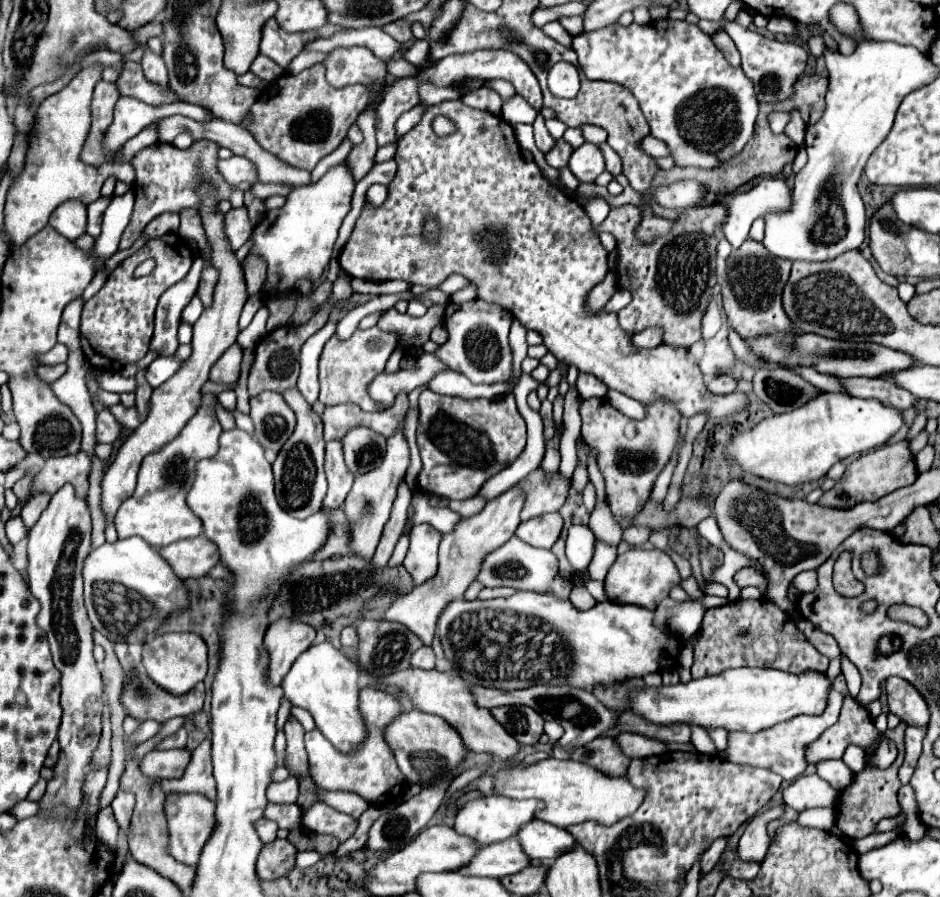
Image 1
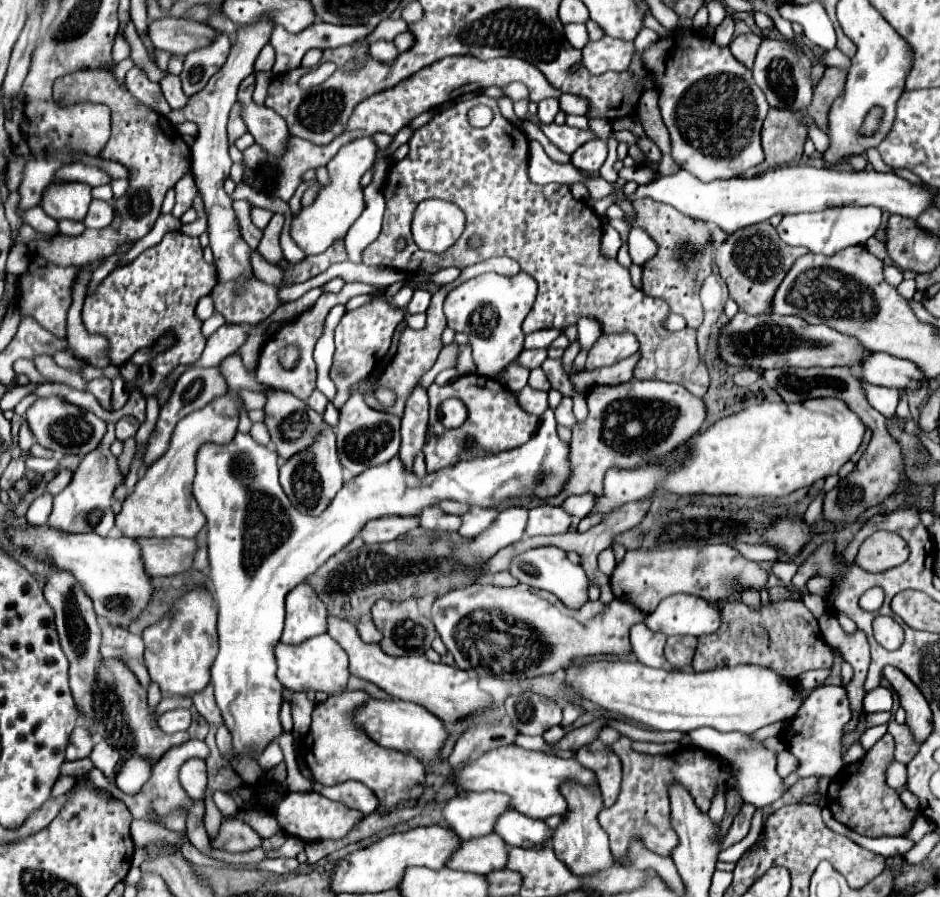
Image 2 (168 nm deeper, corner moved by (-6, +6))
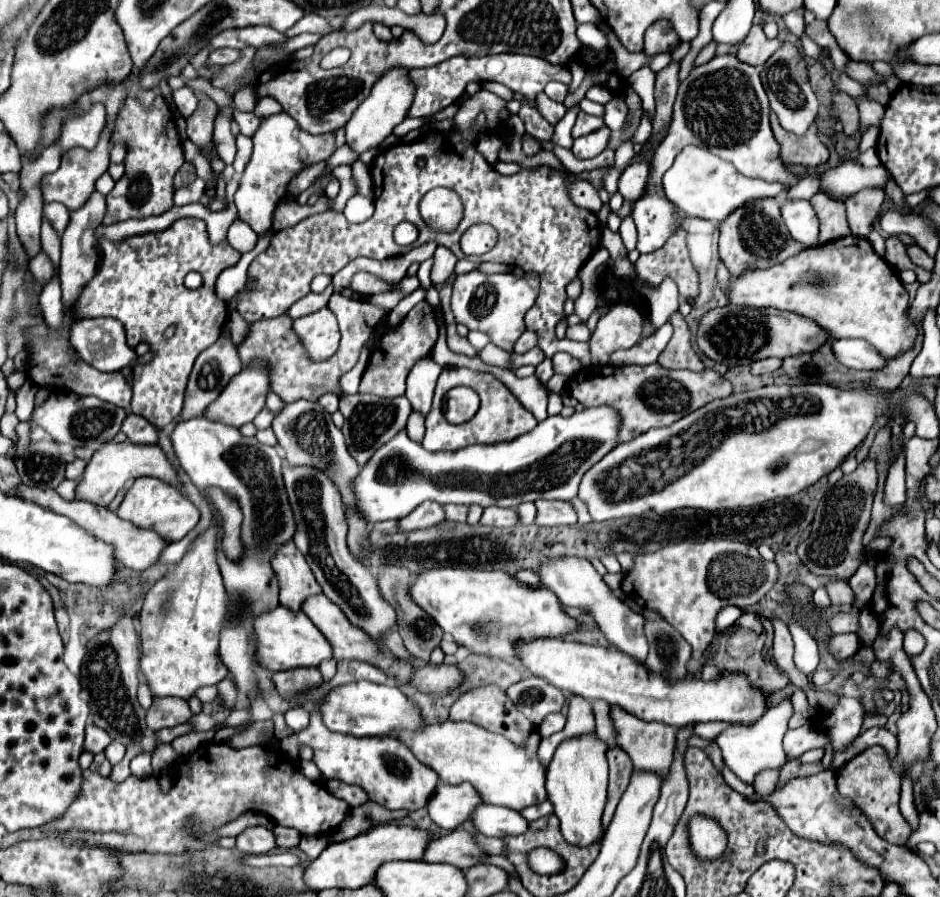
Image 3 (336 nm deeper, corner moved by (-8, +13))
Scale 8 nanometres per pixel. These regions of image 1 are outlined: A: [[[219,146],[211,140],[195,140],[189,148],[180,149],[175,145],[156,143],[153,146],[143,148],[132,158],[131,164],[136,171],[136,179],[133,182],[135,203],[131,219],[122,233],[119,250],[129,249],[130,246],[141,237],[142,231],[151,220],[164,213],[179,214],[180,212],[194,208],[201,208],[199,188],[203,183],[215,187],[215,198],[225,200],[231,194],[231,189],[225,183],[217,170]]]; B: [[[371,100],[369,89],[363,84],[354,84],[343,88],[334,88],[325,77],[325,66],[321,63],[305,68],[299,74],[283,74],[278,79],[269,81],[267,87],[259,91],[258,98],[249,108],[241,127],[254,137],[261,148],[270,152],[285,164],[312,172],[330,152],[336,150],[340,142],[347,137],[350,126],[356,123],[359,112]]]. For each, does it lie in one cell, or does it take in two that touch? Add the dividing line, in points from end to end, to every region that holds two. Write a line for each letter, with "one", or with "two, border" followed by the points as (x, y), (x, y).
A: one
B: one

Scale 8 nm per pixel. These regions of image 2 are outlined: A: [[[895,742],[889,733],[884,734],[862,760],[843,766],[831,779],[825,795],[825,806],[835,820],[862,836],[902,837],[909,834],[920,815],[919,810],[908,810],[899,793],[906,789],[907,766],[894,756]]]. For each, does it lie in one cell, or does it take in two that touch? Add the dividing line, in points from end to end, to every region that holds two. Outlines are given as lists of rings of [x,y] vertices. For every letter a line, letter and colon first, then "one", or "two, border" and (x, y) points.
A: two, border (895, 759), (886, 766), (884, 777), (885, 782), (899, 792)

